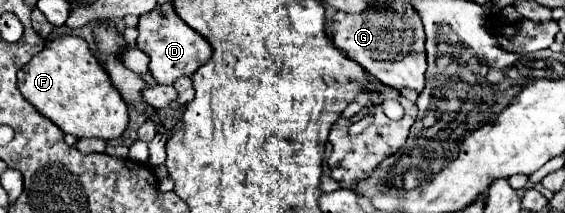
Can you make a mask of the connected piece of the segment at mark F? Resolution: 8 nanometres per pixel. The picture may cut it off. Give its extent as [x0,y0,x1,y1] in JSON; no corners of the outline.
[18,36,128,138]

